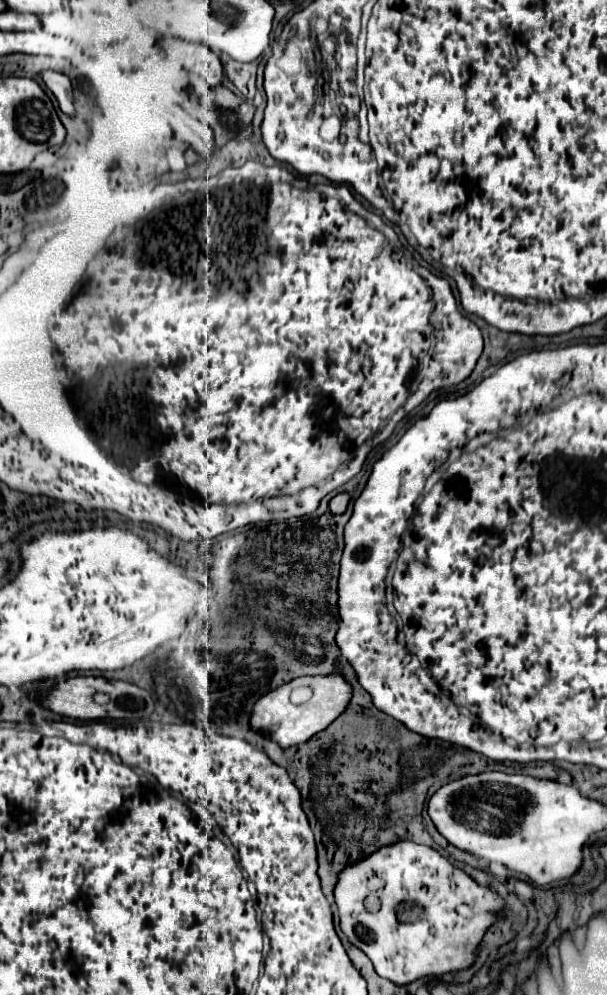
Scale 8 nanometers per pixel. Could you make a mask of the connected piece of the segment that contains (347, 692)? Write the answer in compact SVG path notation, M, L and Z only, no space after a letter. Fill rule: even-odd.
M319 675L317 677L299 677L299 679L293 679L293 681L277 687L275 691L263 695L261 699L257 699L253 705L253 711L251 711L249 725L257 733L271 735L273 741L281 749L289 749L293 745L309 741L319 731L327 729L335 721L335 717L339 717L339 713L343 713L349 699L351 699L351 685L347 685L343 681L343 677L319 677ZM297 689L307 689L311 695L305 701L293 701L291 695Z

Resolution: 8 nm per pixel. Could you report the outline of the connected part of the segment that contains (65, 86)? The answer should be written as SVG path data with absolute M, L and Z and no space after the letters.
M45 71L43 75L45 85L53 91L53 95L59 101L59 107L65 115L69 117L77 117L77 109L75 109L75 101L73 101L73 87L71 87L71 79L63 73L55 73L55 71Z

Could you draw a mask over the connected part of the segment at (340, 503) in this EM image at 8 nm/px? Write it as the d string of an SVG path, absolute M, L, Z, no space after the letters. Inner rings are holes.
M339 493L339 495L335 495L331 501L329 501L329 509L331 509L331 513L343 513L345 509L347 509L347 505L349 505L349 493Z

